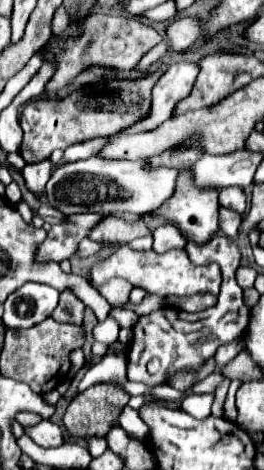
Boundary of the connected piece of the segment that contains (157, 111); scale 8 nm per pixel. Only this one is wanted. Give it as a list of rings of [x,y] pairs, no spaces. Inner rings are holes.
[[[181,60],[169,66],[169,72],[153,88],[153,102],[151,102],[149,116],[135,122],[133,128],[125,132],[127,134],[147,132],[147,130],[157,128],[161,122],[169,120],[175,114],[177,100],[183,100],[183,96],[189,96],[197,74],[199,74],[199,68],[195,62]]]

